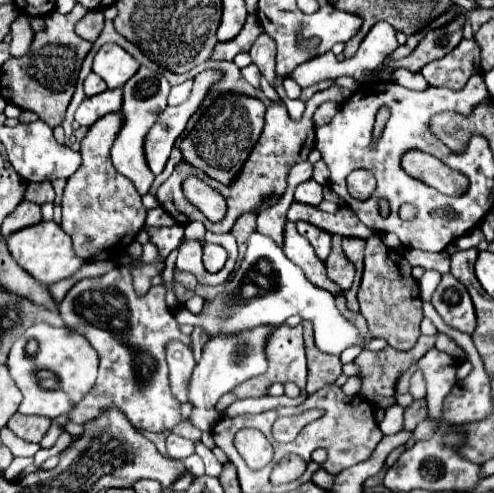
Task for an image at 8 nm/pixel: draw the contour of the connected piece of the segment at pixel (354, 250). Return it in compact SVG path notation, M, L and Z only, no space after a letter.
M350 237L350 239L344 239L342 241L344 255L348 257L350 263L356 265L358 271L364 267L362 265L362 261L364 261L364 245L366 245L366 241L364 239L356 239L356 237Z

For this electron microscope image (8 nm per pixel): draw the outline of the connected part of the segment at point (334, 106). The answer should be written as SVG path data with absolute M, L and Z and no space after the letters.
M326 103L326 105L320 105L320 109L314 113L314 125L316 127L322 127L326 125L338 111L338 103Z

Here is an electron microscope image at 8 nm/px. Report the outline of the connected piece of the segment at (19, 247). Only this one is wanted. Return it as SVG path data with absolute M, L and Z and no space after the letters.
M42 221L38 225L20 229L18 233L12 233L6 241L14 261L42 285L52 285L56 281L72 277L84 265L84 261L78 259L72 249L72 239L54 221Z

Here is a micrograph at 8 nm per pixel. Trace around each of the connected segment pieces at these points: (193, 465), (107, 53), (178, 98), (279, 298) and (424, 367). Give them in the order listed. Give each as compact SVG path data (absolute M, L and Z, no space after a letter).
M190 455L186 461L186 469L194 475L194 477L202 477L204 475L204 465L202 465L202 459L198 455Z
M114 43L102 45L94 57L94 73L100 75L110 89L126 85L126 81L138 71L138 67L140 63Z
M186 81L186 83L182 83L182 85L176 85L176 87L172 87L172 91L170 91L170 105L178 105L178 103L182 103L188 95L190 95L190 89L192 89L192 81Z
M254 231L248 237L248 249L240 263L240 269L234 273L234 277L226 283L226 289L216 295L214 299L204 303L204 309L198 315L198 327L208 335L238 335L242 331L250 331L258 325L282 325L288 317L300 315L302 319L310 321L314 325L314 337L316 345L324 353L336 353L340 355L350 345L362 345L368 339L366 349L368 351L382 351L386 347L384 339L376 337L360 337L358 329L348 323L334 301L334 295L326 289L314 287L286 255L284 251L270 241L270 237Z
M430 349L420 361L418 361L418 369L422 371L426 385L428 385L428 417L436 419L442 411L442 401L444 397L450 393L450 389L456 385L456 369L458 369L460 361L456 361L454 357L438 351L438 349Z

